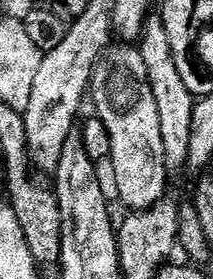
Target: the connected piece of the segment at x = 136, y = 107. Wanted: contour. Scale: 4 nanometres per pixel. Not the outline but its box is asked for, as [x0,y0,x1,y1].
[91,42,169,210]

